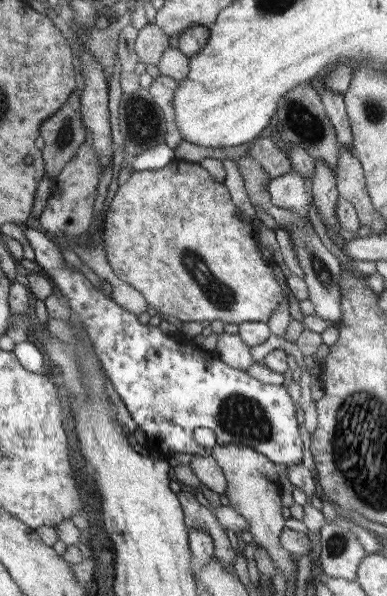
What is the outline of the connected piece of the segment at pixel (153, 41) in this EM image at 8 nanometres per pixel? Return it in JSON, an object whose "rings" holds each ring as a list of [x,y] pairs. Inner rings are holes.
{"rings":[[[154,23],[142,27],[134,39],[134,50],[138,61],[145,65],[156,65],[163,52],[169,47],[168,35]]]}

